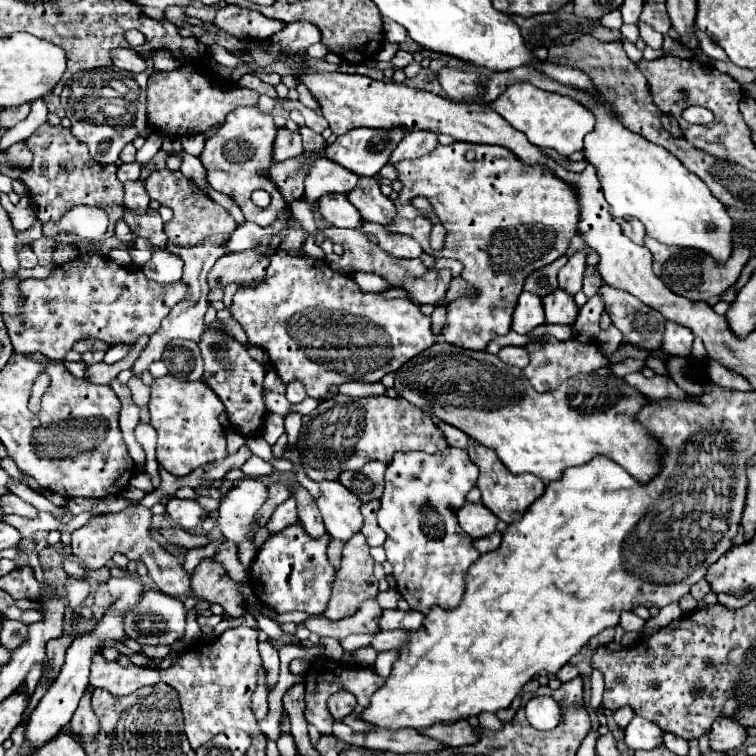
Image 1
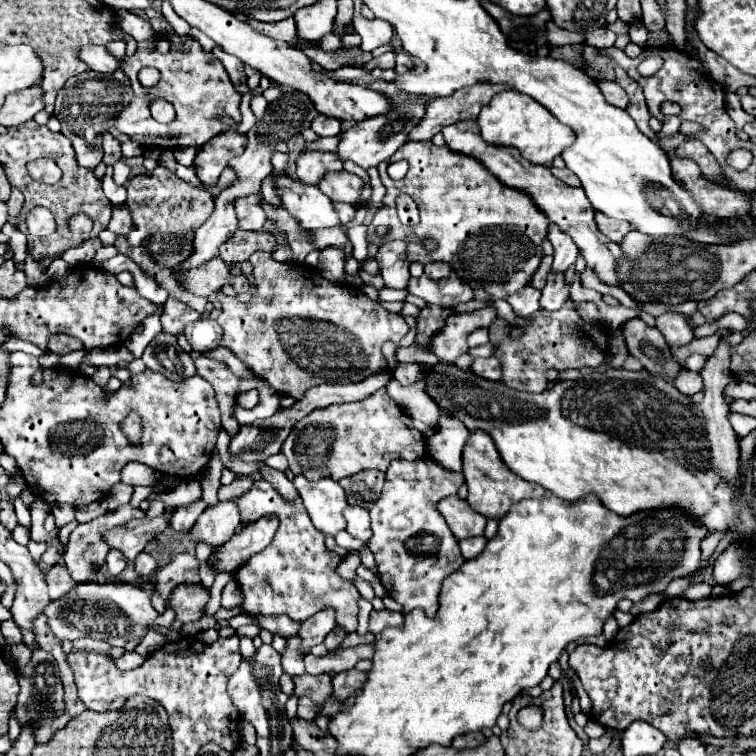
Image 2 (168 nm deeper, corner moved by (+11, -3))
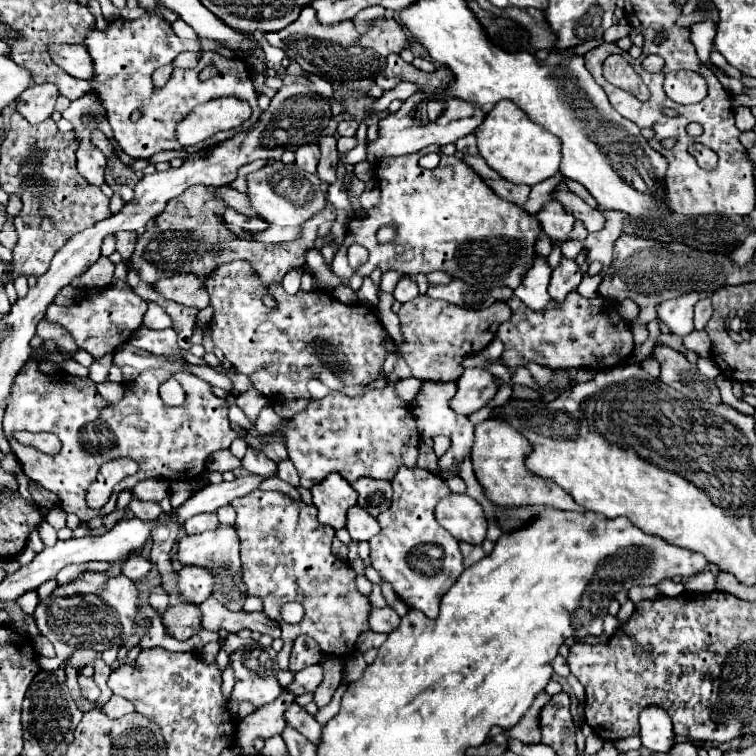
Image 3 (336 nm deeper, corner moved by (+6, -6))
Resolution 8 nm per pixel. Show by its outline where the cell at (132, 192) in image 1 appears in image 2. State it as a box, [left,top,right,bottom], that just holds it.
[108,203,132,235]

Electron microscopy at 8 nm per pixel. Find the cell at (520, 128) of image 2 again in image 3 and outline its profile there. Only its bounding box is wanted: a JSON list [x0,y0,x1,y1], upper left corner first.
[477,100,561,184]

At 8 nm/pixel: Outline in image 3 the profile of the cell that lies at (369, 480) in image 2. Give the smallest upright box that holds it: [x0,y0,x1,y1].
[353,478,391,516]

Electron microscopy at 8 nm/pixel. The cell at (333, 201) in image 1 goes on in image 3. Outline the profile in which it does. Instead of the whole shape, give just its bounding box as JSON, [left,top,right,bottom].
[247,162,325,226]

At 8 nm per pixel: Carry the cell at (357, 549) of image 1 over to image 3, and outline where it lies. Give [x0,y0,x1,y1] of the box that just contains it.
[289,636,321,672]

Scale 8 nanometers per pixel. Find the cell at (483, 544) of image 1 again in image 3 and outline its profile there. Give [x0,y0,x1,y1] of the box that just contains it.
[459,542,485,566]

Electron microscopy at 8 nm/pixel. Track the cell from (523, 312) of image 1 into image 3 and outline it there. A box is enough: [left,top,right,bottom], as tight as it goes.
[515,256,551,310]

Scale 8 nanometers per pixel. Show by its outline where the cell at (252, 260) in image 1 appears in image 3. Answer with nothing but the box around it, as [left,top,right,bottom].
[153,274,209,310]

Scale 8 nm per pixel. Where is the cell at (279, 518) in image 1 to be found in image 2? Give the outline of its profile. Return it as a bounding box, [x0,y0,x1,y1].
[212,515,280,571]

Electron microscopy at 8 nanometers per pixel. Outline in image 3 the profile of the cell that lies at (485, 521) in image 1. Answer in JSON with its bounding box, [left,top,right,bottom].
[435,494,487,544]

